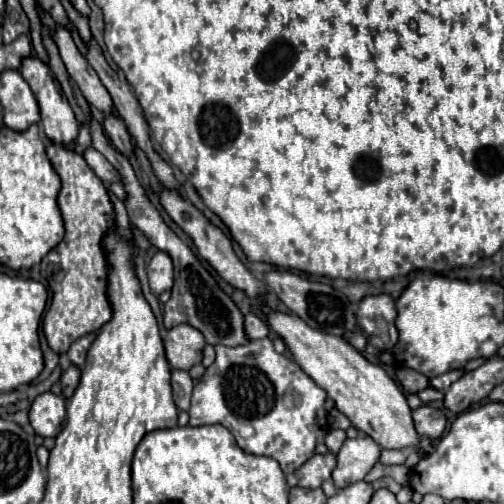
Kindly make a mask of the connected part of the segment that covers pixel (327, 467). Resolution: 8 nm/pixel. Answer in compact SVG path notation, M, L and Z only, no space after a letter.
M332 453L314 455L312 459L308 459L308 463L304 463L304 467L298 467L294 471L294 485L304 489L316 489L326 479L330 479L334 465L336 465L336 455Z

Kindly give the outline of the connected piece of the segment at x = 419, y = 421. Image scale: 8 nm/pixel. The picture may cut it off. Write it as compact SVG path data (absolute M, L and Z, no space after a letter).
M422 405L422 407L414 409L412 417L414 417L416 431L422 437L430 437L430 439L438 439L448 423L444 409L436 409L430 405Z

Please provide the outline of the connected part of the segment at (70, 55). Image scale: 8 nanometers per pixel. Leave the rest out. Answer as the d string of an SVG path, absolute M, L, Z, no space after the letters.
M58 27L54 31L54 41L56 41L58 49L60 49L60 57L62 57L64 65L66 65L66 69L68 69L68 75L74 79L74 83L82 91L84 99L92 107L96 107L98 111L110 115L114 111L112 97L108 95L106 87L102 85L98 73L90 67L90 63L78 51L72 35L64 27Z

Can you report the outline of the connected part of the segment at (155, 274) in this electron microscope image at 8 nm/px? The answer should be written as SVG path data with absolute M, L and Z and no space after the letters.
M158 251L152 261L148 263L148 281L150 287L156 295L160 295L162 291L170 291L172 289L172 259L168 253Z

